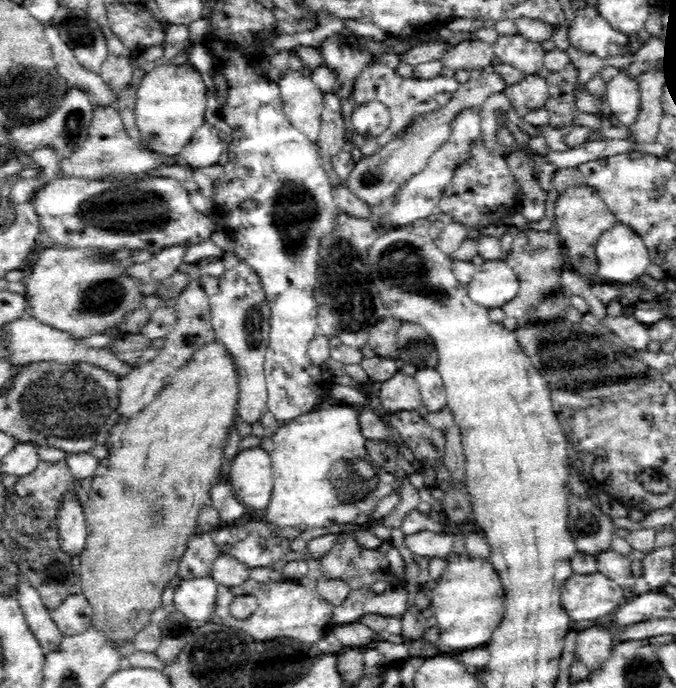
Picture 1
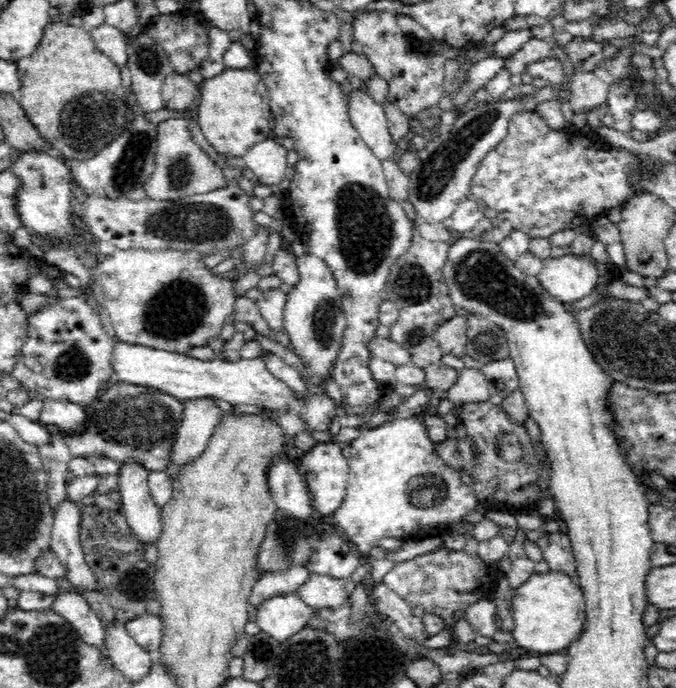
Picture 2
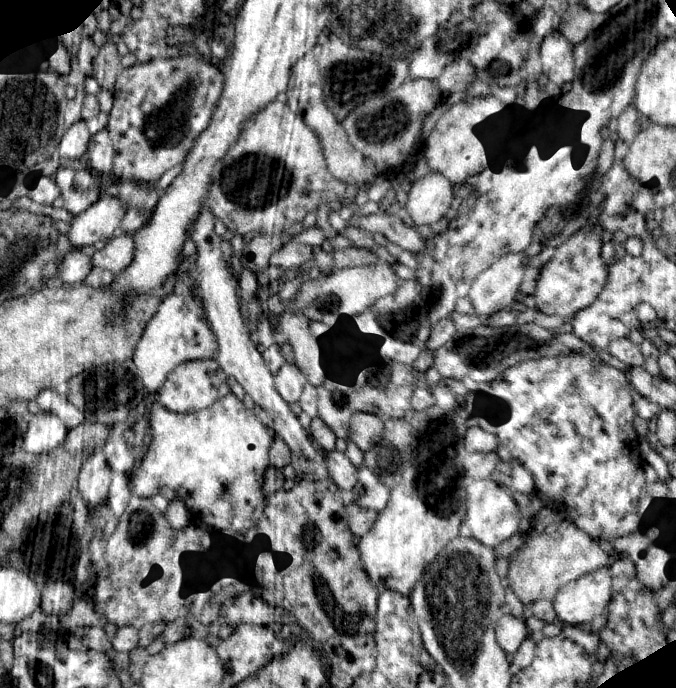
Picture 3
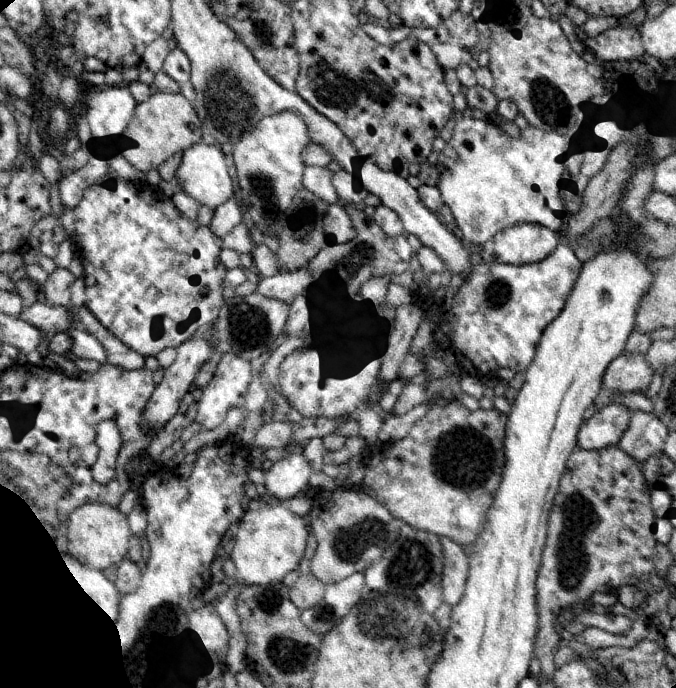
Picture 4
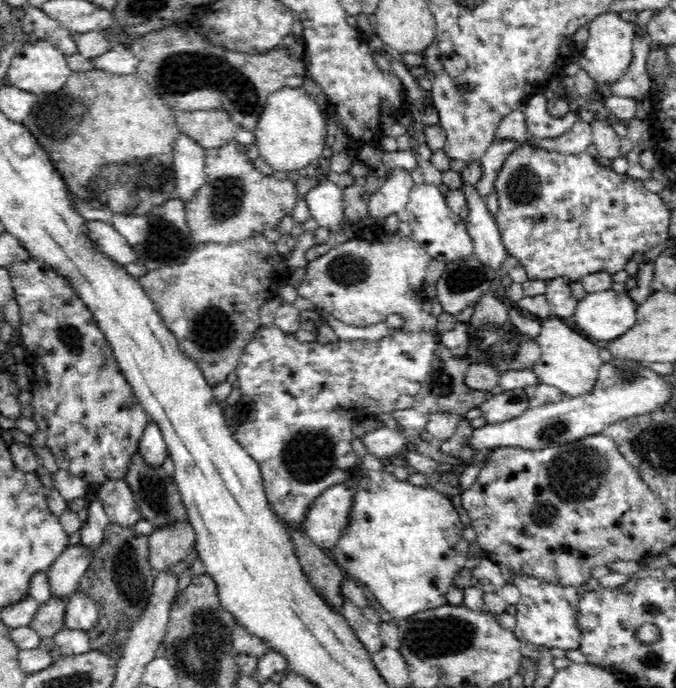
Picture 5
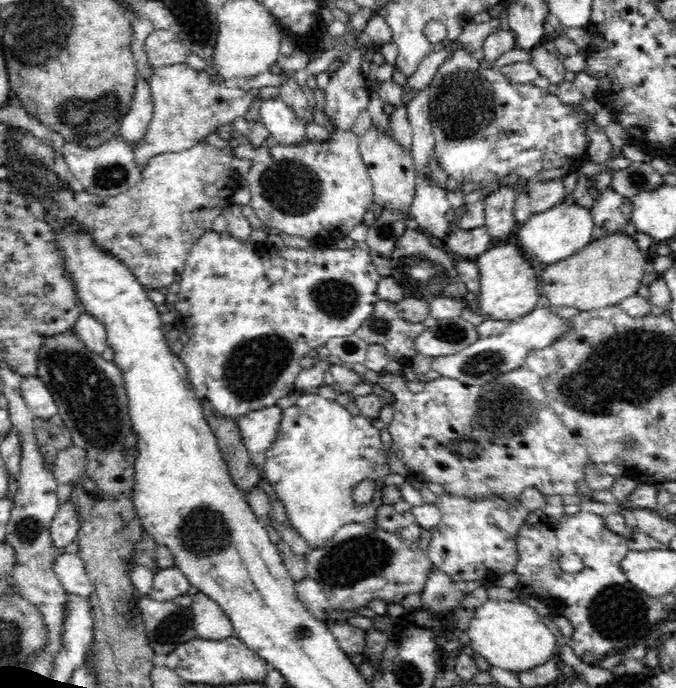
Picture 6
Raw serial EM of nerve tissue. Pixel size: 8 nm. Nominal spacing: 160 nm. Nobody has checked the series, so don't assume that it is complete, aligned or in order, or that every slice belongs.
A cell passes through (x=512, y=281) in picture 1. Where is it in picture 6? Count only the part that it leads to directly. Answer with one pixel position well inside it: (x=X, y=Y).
(x=565, y=230)

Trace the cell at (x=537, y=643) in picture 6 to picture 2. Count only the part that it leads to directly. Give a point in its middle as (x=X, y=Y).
(x=549, y=610)

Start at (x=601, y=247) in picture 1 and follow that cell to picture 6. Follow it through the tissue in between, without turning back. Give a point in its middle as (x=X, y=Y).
(x=661, y=214)

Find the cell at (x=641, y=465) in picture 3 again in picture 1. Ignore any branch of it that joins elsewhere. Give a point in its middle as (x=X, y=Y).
(x=484, y=193)

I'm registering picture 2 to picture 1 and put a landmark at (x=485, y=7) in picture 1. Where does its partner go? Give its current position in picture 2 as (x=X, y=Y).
(x=541, y=8)

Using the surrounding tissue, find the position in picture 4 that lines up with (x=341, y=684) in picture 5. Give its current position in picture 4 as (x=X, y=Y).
(x=649, y=140)

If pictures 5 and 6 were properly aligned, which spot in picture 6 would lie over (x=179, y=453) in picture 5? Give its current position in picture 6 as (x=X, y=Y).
(x=117, y=364)

